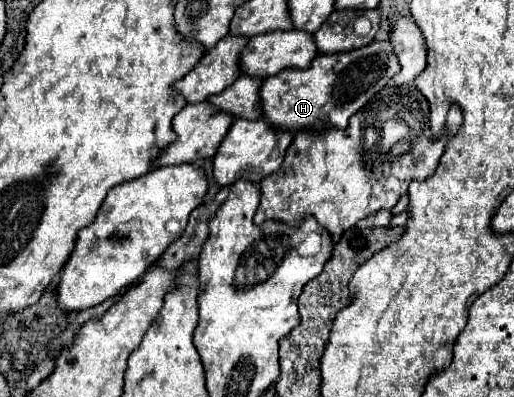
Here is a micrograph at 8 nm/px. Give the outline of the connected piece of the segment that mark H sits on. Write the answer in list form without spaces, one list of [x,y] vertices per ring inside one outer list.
[[[373,41],[365,49],[353,53],[317,55],[307,69],[285,69],[277,77],[263,81],[259,95],[263,119],[273,127],[295,135],[307,131],[313,135],[325,129],[345,129],[349,119],[399,71],[399,61],[387,41]]]

